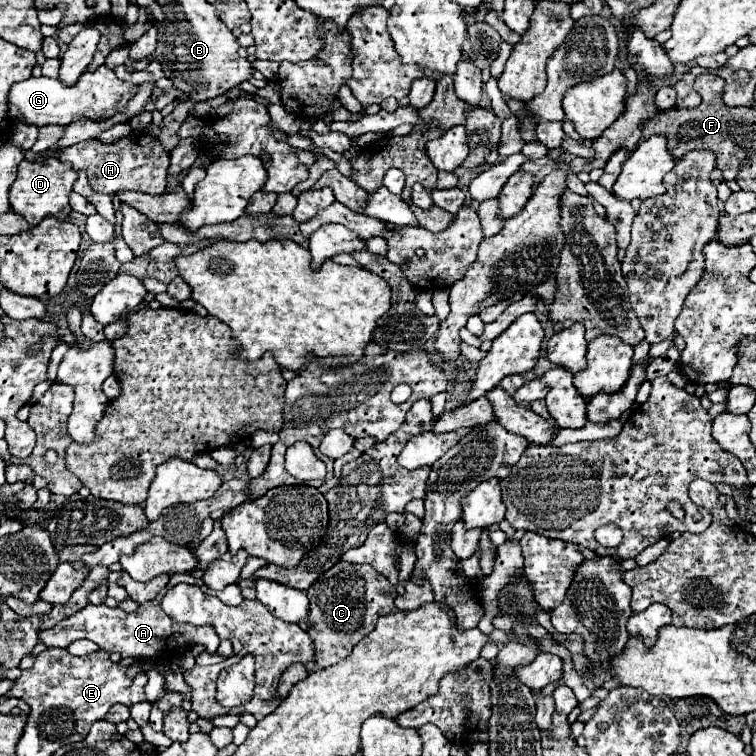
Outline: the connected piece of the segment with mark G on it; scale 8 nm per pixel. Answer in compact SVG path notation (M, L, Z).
M98 66L94 72L84 72L76 84L64 86L58 78L28 78L24 82L16 82L10 88L8 96L8 108L18 108L22 114L22 120L26 124L34 126L48 126L48 124L60 124L68 126L82 118L108 118L116 112L122 112L130 96L136 94L136 86L122 82L116 78L114 70L108 66Z

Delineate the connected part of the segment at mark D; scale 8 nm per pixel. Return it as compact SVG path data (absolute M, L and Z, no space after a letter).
M54 156L40 160L40 162L22 160L18 166L18 176L16 176L14 184L10 186L10 206L16 214L24 216L28 220L28 224L32 224L32 226L38 224L46 216L66 220L66 216L72 210L68 204L68 196L72 192L72 184L76 182L76 178L78 178L76 170L70 164L60 162Z

